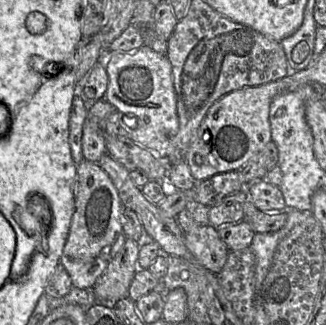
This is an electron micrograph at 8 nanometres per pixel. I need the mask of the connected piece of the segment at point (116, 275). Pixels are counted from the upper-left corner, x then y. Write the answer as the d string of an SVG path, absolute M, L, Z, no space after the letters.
M127 238L123 247L110 261L105 271L96 279L92 287L92 296L99 304L113 308L115 304L128 296L130 284L135 276L138 267L138 255L142 241L136 241L132 238Z

